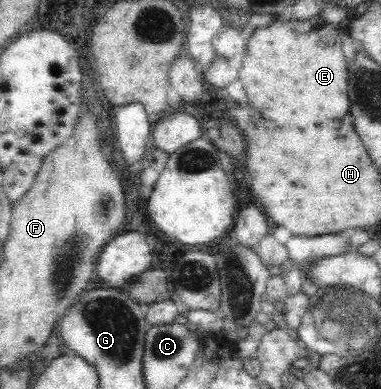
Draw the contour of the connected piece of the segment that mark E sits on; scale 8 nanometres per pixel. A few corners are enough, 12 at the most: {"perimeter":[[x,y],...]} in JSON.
{"perimeter":[[280,19],[247,38],[241,82],[279,128],[352,108],[336,27]]}

